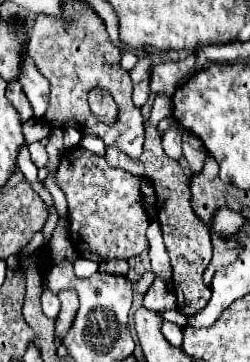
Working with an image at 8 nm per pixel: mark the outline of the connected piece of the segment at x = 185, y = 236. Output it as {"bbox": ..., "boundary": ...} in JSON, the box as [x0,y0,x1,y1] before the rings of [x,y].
{"bbox":[105,96,213,316],"boundary":[[[157,96],[155,104],[153,104],[153,110],[151,110],[151,116],[145,124],[145,148],[143,148],[143,158],[141,160],[131,160],[129,156],[123,156],[123,152],[119,152],[117,148],[107,148],[105,160],[107,160],[109,166],[123,168],[123,170],[129,170],[137,176],[151,178],[153,188],[157,192],[157,206],[159,206],[157,218],[159,218],[159,224],[161,224],[161,232],[163,232],[163,238],[165,238],[167,252],[171,256],[171,264],[173,264],[173,290],[175,290],[175,296],[177,296],[177,308],[185,316],[193,316],[195,312],[203,310],[207,306],[209,298],[211,298],[211,290],[203,284],[201,276],[203,276],[207,264],[211,262],[213,246],[207,226],[201,220],[197,220],[195,212],[191,210],[191,192],[189,192],[189,182],[191,180],[185,176],[179,162],[169,158],[163,152],[161,136],[157,132],[157,124],[167,114],[173,114],[173,100],[169,96]]]}

